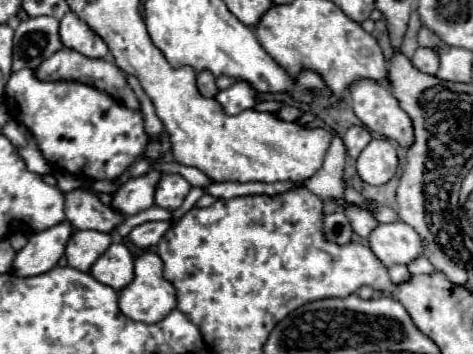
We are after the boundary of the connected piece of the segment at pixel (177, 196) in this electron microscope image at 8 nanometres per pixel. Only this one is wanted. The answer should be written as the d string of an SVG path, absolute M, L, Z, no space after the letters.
M164 175L156 185L154 201L158 207L174 211L182 205L188 191L190 191L190 185L182 175Z

